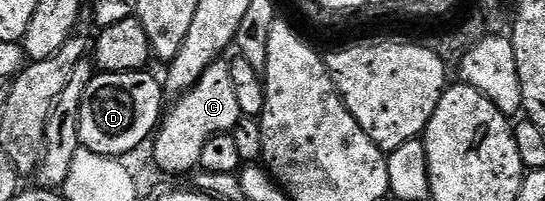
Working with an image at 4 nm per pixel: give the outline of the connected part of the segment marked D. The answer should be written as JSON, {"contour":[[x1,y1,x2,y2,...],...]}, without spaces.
{"contour":[[143,70,141,72,103,72,96,74,92,78,92,82,88,82,88,90,84,90,84,98,82,99,82,105,80,106,80,145,83,148,92,150,96,154,101,156,108,156,111,158,126,158,129,152,134,152,142,143,149,141,153,137,163,115,164,115,164,104,162,108,162,100,164,101,164,88,154,76,149,76,149,71]]}

